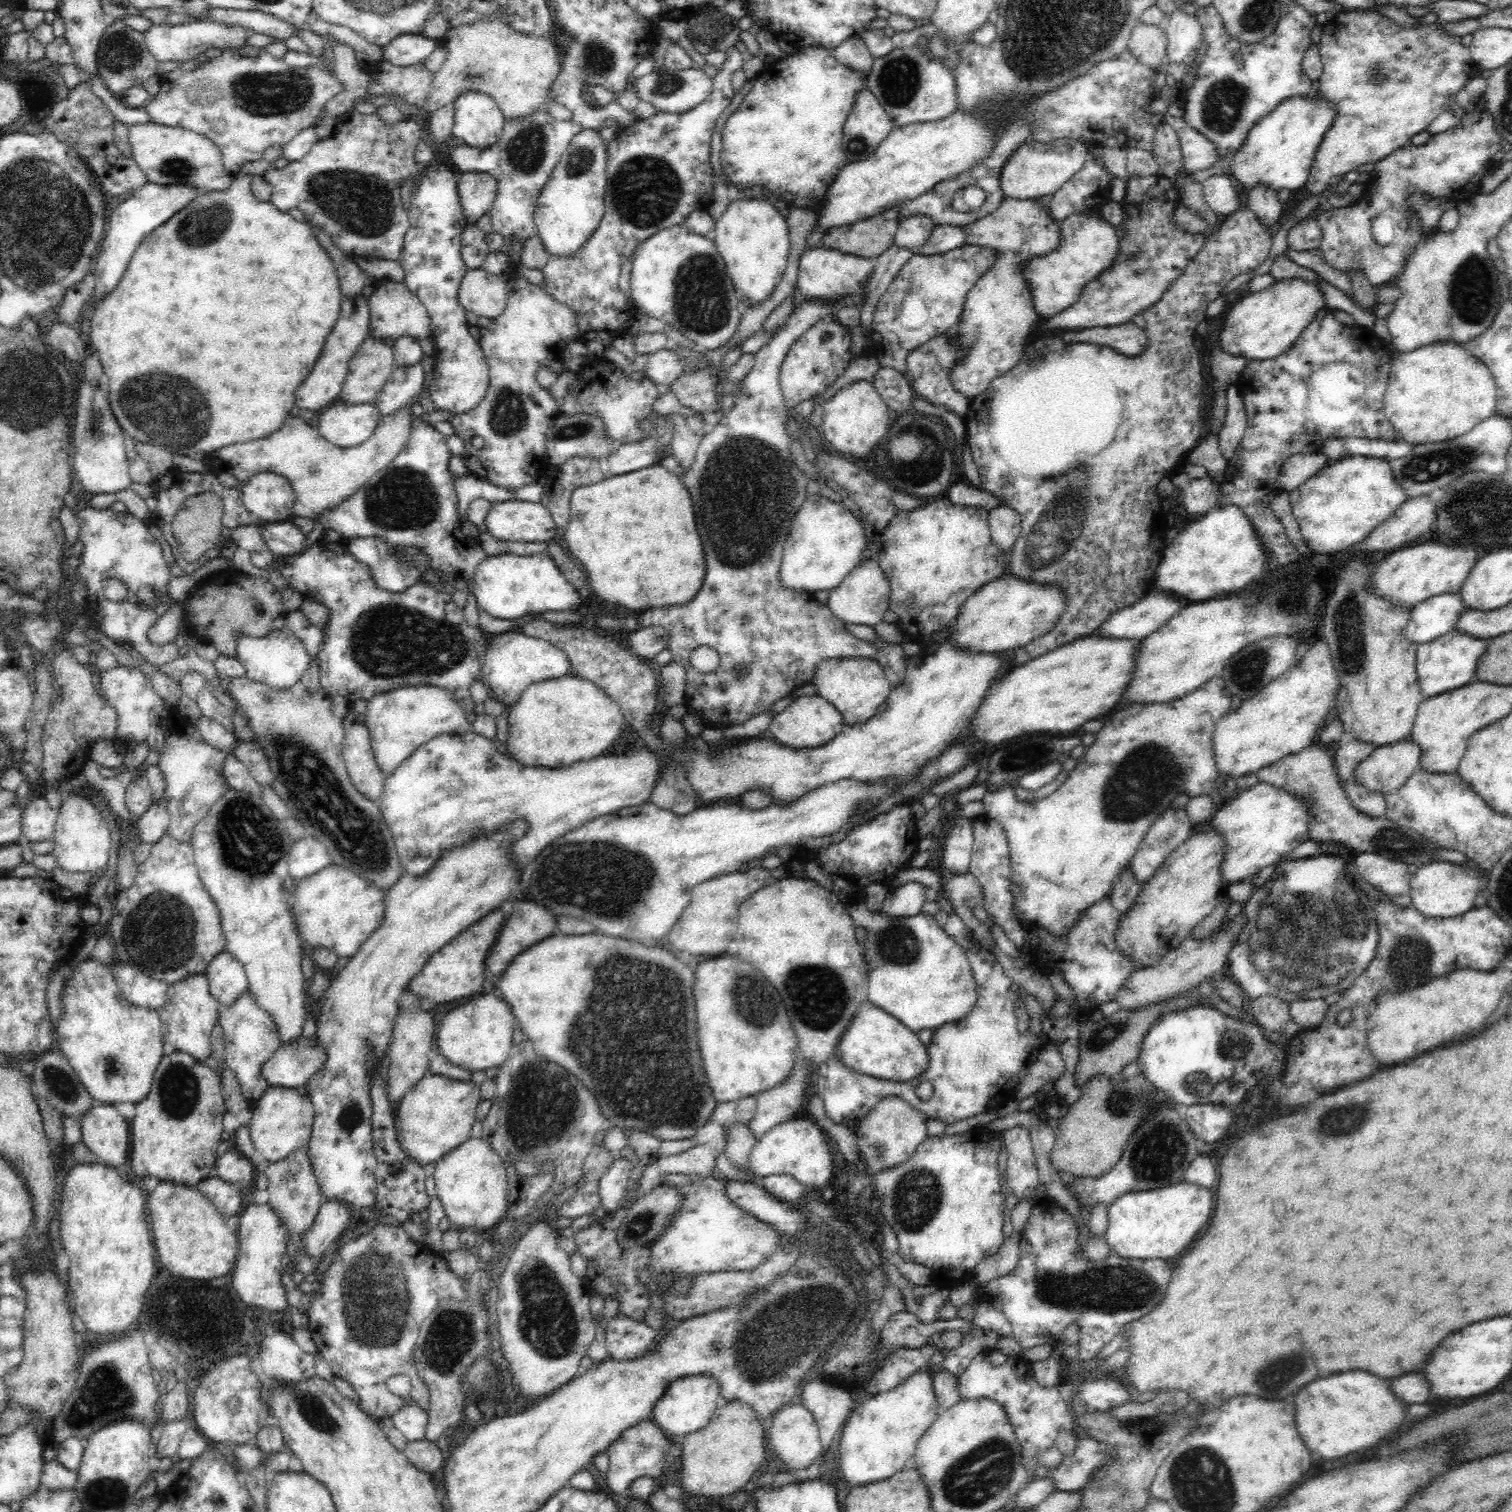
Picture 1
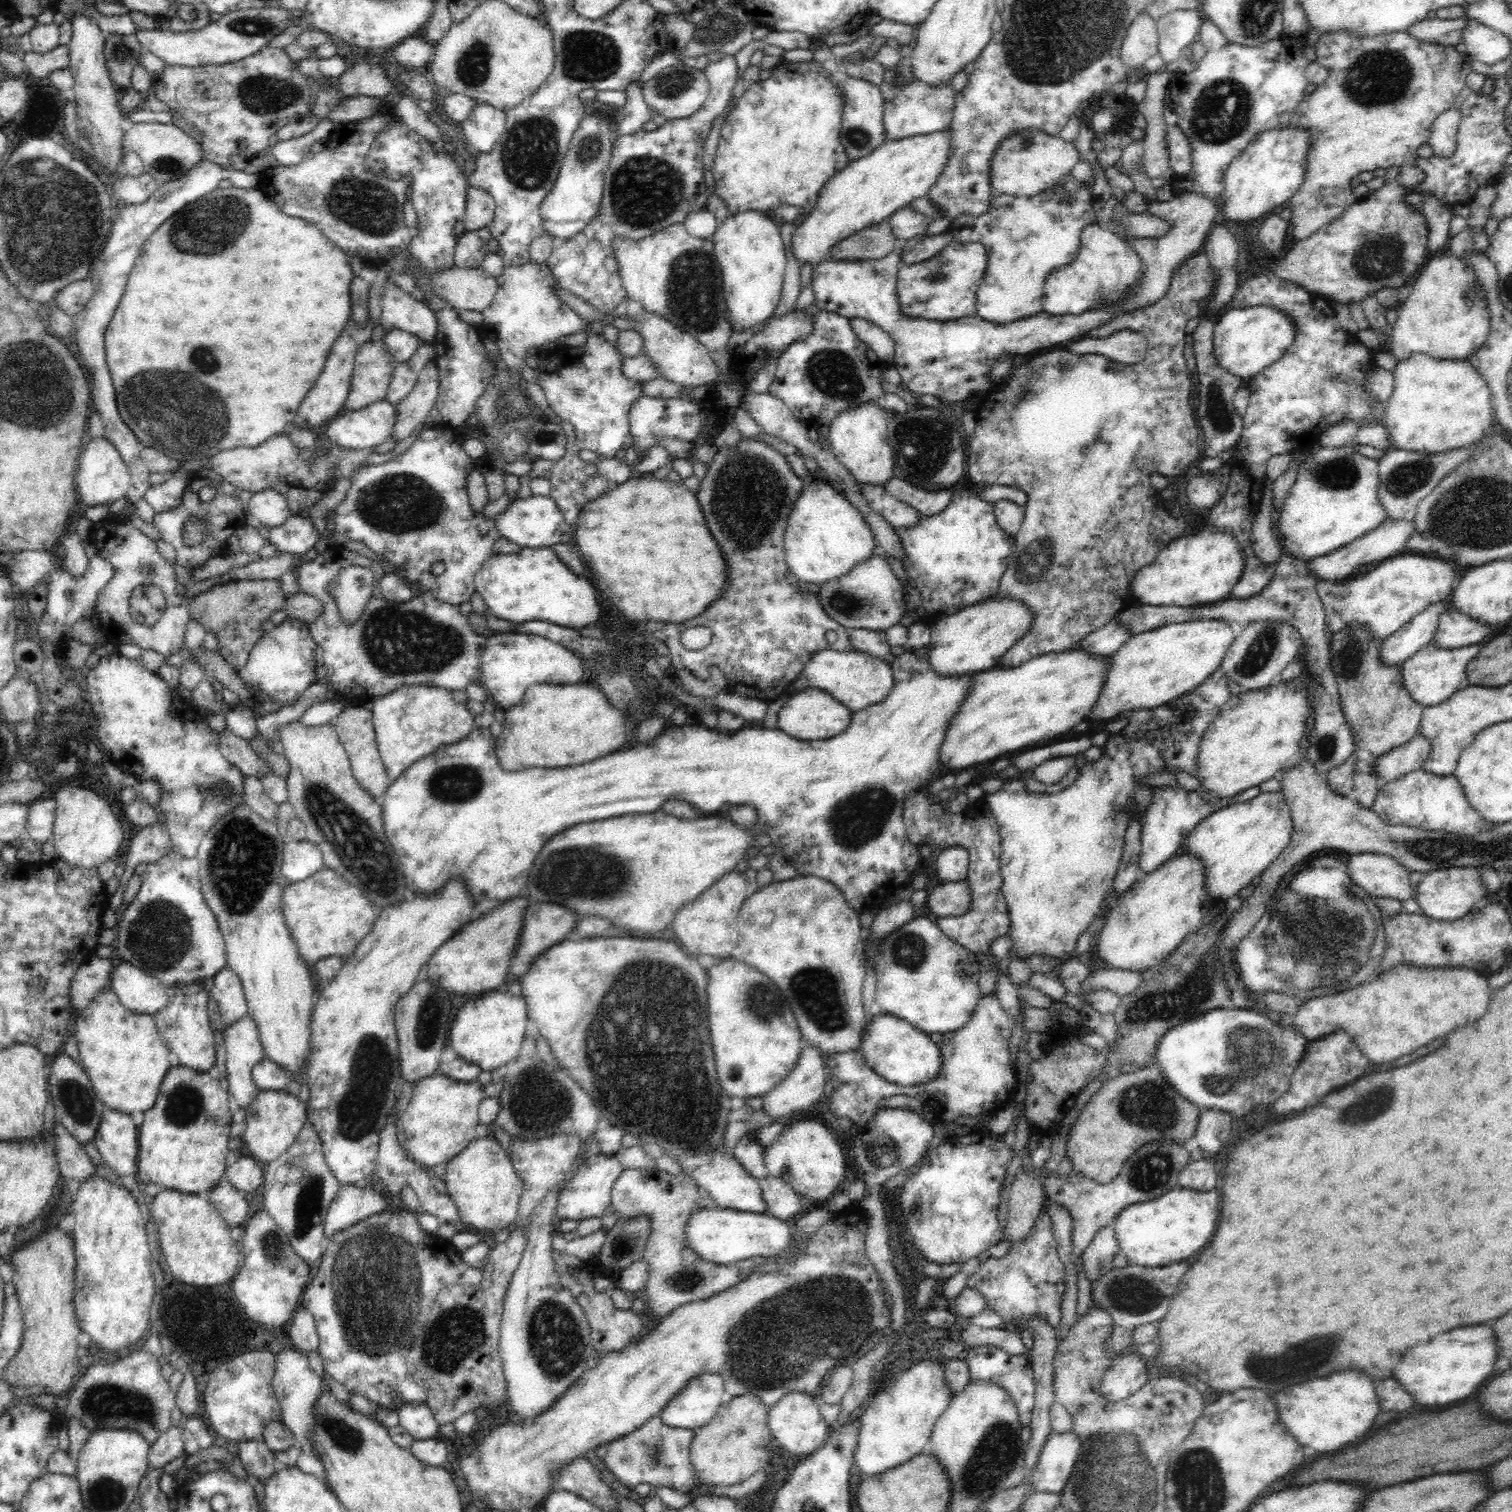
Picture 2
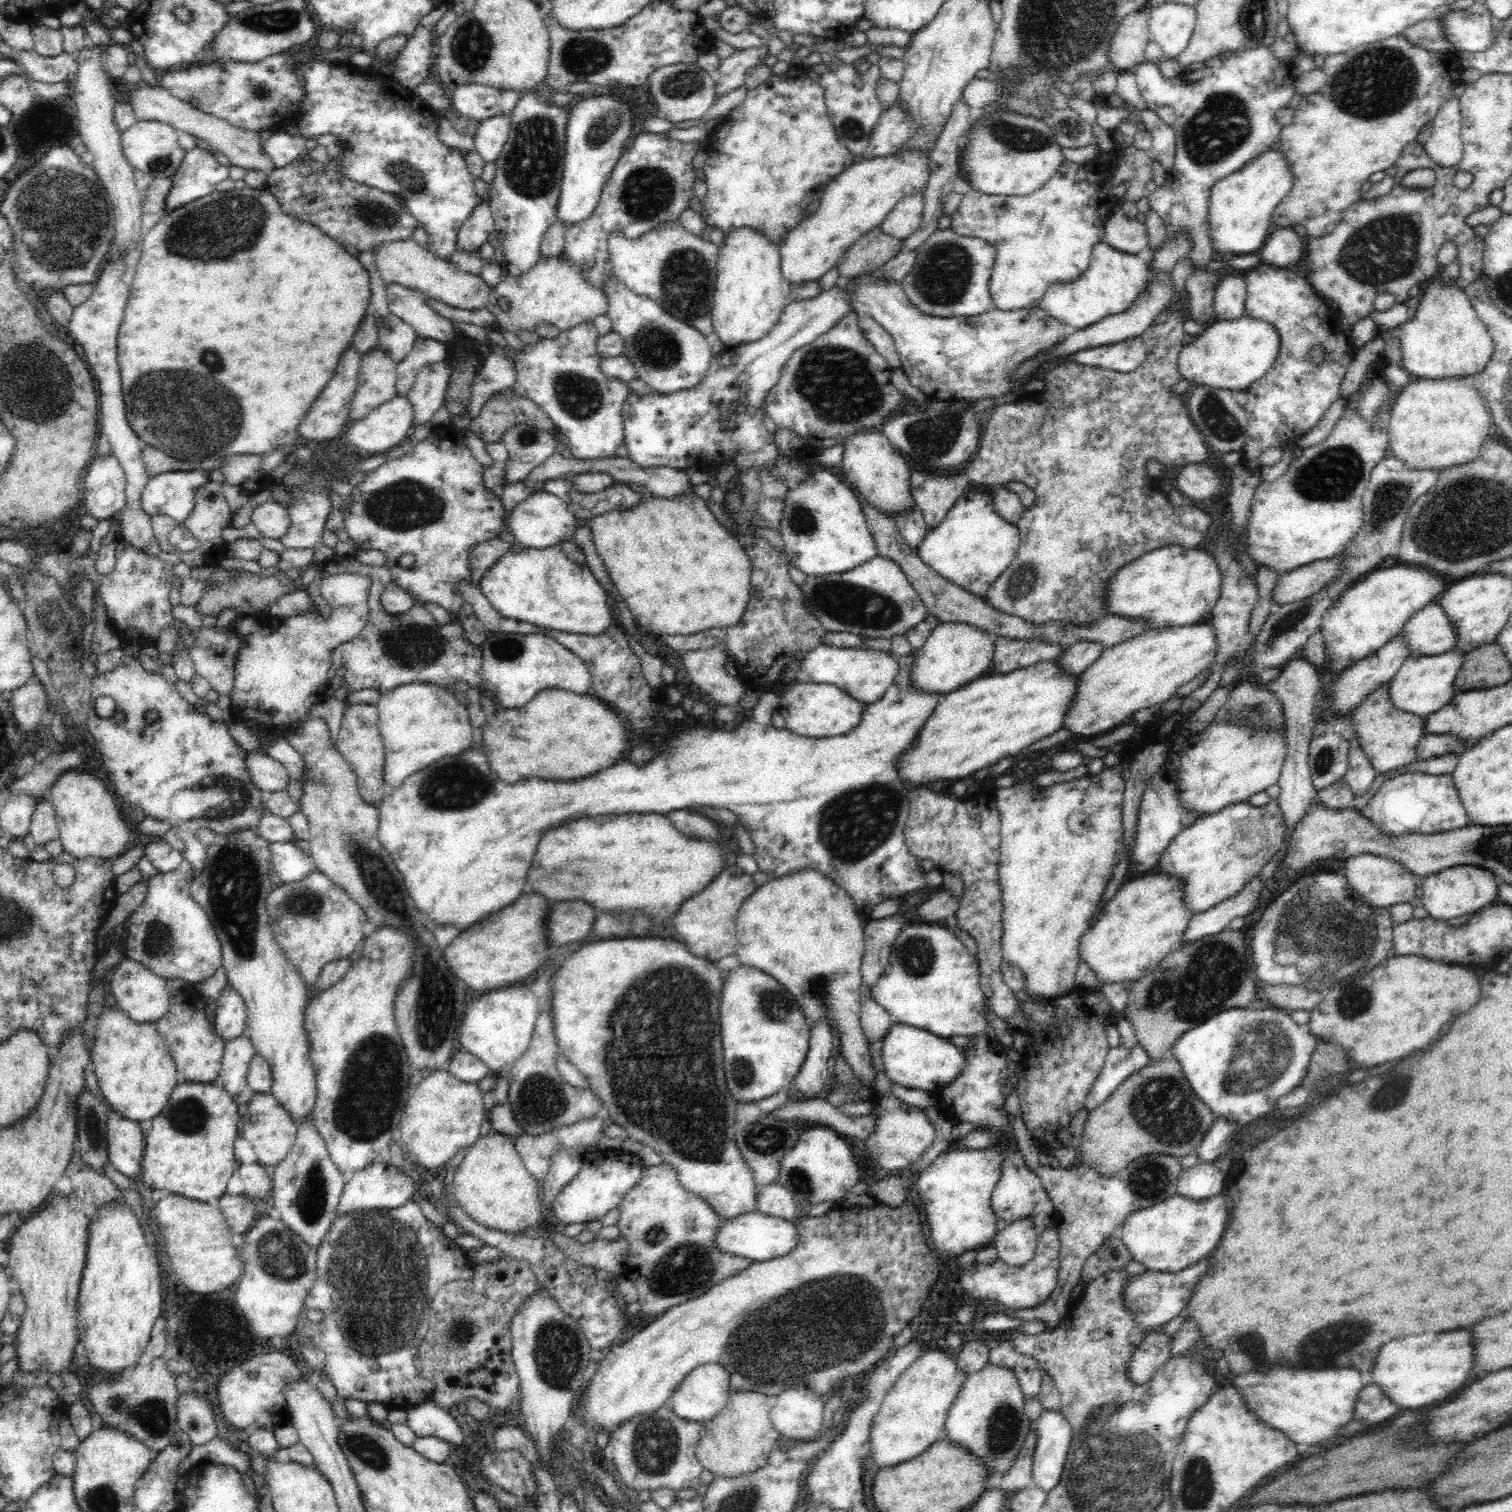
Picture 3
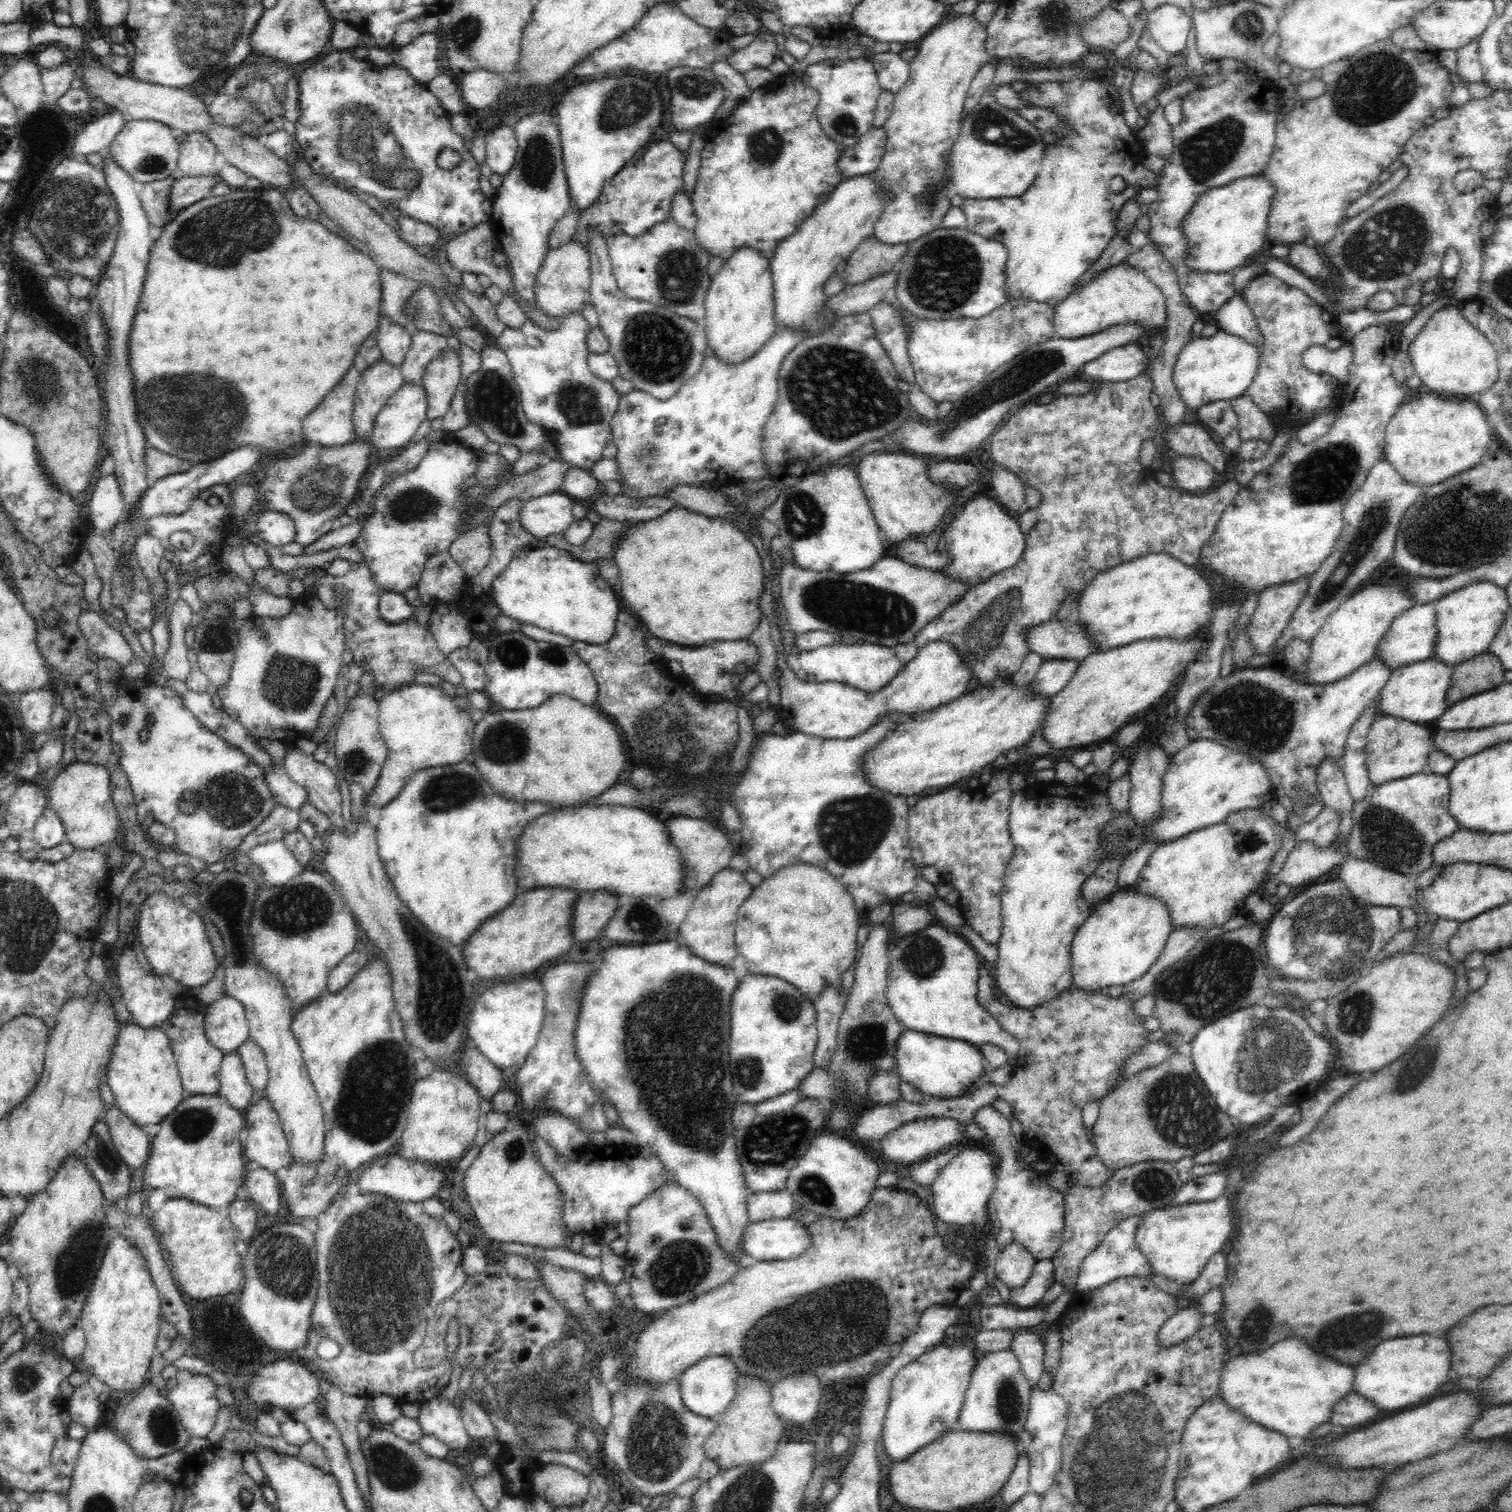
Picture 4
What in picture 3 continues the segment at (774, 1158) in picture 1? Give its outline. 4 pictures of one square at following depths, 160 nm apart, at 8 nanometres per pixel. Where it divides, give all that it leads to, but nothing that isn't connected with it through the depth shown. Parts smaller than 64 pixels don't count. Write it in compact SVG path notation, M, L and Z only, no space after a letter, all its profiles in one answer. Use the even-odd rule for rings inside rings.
M810 1128L804 1130L792 1150L788 1150L780 1158L778 1166L778 1181L802 1206L812 1206L819 1202L835 1203L841 1205L840 1198L852 1186L858 1183L861 1174L858 1172L853 1150L850 1144L829 1128Z

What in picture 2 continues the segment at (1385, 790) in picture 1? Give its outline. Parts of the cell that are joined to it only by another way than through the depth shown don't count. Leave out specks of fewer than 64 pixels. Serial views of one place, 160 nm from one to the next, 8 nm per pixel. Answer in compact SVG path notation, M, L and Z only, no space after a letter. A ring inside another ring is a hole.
M1418 732L1412 740L1402 746L1374 758L1374 773L1380 784L1398 780L1409 772L1422 769L1429 752L1430 741Z

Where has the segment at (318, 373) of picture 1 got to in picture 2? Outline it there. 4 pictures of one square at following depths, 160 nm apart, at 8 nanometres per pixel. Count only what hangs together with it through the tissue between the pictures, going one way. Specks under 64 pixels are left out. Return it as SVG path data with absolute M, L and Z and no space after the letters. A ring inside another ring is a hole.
M369 316L366 324L358 325L354 319L346 324L344 332L338 336L336 344L332 346L324 372L320 374L320 378L316 380L314 388L308 390L308 394L304 396L304 400L298 406L296 422L299 427L324 426L328 424L336 414L345 409L346 396L350 390L352 370L354 368L354 360L359 348L366 342L373 340L373 330L376 323Z

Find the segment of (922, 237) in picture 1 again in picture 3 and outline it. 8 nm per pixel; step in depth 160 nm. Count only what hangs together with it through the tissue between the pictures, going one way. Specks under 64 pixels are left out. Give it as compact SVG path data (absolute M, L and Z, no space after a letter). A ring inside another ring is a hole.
M923 192L905 196L886 215L881 222L881 229L890 236L899 239L908 238L918 230L923 217Z

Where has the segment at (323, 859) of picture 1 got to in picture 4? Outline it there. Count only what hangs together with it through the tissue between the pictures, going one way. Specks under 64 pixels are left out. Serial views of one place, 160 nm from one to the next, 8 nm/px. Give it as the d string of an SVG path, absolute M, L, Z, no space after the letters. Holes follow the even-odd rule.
M274 839L264 844L257 844L254 848L251 848L247 854L252 862L260 864L264 882L266 882L268 886L282 886L305 871L303 864L298 862L298 859L292 854L292 851L284 846L284 843L280 841L280 839Z

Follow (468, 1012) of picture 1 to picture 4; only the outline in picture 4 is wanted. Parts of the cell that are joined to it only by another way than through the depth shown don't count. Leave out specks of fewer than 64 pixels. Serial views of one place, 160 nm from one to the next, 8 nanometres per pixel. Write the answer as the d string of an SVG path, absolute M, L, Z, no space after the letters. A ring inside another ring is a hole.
M538 979L522 980L522 982L510 982L510 984L500 984L494 988L484 990L478 998L472 1000L469 1022L467 1025L470 1045L476 1046L477 1050L486 1056L495 1066L502 1070L514 1066L521 1066L526 1056L532 1051L536 1040L538 1040L544 1021L546 993L542 983Z

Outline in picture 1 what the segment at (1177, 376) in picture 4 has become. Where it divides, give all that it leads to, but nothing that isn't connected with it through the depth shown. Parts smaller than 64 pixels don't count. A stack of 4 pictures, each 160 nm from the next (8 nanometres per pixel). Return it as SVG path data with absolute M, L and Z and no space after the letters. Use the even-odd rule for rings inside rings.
M1299 276L1277 280L1274 284L1270 284L1268 288L1264 288L1264 290L1249 293L1228 310L1218 346L1224 352L1229 352L1234 356L1245 356L1248 360L1254 360L1254 358L1258 360L1276 358L1278 354L1286 352L1296 342L1300 333L1316 318L1316 315L1325 309L1326 304L1323 292L1315 282L1304 280Z

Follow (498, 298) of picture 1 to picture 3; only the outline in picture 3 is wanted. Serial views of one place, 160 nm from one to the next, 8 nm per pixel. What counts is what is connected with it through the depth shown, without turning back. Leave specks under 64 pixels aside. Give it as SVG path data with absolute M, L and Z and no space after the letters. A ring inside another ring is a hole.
M412 239L385 242L375 248L374 258L381 279L385 284L392 282L416 289L432 298L467 310L481 310L486 307L491 286L479 274L460 270L451 260L435 257L425 246Z

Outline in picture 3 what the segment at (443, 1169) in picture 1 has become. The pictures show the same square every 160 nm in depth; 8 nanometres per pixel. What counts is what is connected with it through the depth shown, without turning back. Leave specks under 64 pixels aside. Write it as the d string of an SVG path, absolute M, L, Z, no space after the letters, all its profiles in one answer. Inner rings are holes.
M495 1132L479 1137L466 1149L463 1160L454 1170L450 1191L478 1224L502 1232L518 1233L525 1228L540 1226L544 1220L540 1216L538 1199L541 1189L516 1153L513 1139L510 1135Z

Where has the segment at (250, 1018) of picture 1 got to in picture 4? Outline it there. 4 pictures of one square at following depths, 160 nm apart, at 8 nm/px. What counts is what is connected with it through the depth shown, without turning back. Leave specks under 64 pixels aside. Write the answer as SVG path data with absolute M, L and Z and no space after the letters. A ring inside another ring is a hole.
M238 1050L223 1057L219 1081L218 1096L224 1097L234 1108L241 1111L250 1106L253 1090L248 1084L245 1067L238 1055Z

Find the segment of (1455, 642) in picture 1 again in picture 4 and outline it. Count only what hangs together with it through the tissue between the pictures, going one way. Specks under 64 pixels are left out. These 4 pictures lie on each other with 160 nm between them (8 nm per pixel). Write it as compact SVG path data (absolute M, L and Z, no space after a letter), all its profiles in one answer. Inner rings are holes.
M1434 656L1420 662L1398 666L1391 672L1388 682L1378 696L1378 707L1384 714L1432 725L1447 708L1452 673L1452 665L1434 659Z

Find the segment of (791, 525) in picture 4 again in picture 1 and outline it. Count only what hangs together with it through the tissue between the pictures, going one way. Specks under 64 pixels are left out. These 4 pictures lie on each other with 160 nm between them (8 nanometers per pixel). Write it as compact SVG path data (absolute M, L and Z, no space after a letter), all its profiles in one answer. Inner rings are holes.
M820 493L809 496L796 514L788 539L784 544L782 562L780 564L779 580L784 588L794 591L806 591L814 593L818 590L831 591L839 586L853 568L856 568L862 561L862 552L867 548L863 526L858 518L846 508L841 502L834 502L826 499Z

